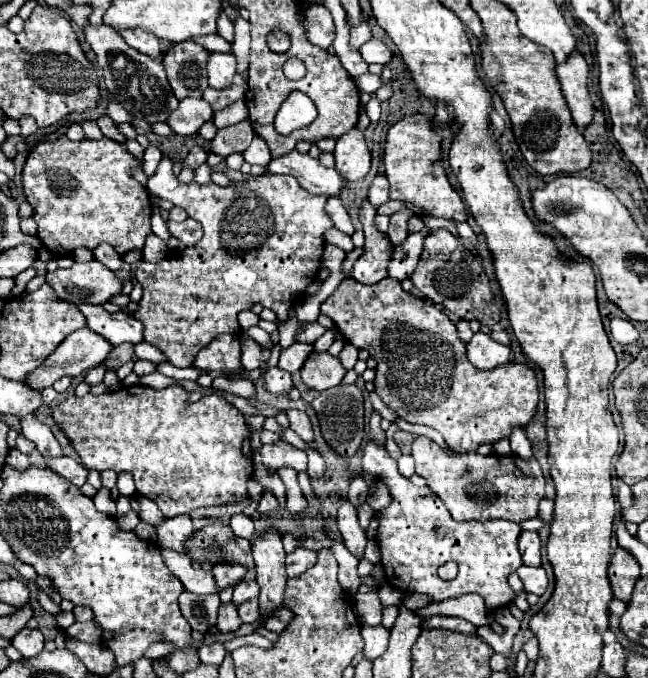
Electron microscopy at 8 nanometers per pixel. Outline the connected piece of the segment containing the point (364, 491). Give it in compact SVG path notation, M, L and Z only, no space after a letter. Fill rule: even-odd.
M360 475L354 477L352 483L350 483L350 489L348 489L348 501L350 501L352 505L360 505L360 503L366 501L366 495L368 495L368 485L366 485L366 481L364 481Z

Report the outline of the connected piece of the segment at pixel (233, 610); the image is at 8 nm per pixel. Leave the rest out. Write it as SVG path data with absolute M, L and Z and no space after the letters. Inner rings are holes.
M232 601L226 603L226 605L220 605L216 627L222 633L228 633L228 631L236 631L240 625L242 625L242 621L238 619L238 607Z

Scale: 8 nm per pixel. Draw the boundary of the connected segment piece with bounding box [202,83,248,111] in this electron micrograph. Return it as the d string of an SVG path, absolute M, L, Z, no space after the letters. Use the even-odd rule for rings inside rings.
M232 83L228 87L224 87L224 89L212 89L212 87L208 87L202 97L206 97L210 101L210 105L214 107L214 111L220 111L220 109L228 107L230 103L234 103L238 97L244 97L246 89L248 89L246 83L242 83L242 85L234 85Z

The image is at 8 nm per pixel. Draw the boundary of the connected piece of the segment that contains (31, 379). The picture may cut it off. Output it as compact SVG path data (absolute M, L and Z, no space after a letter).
M82 327L66 337L46 359L46 363L28 375L26 383L42 391L64 375L74 377L104 363L110 351L112 347L102 335L90 331L88 327Z

